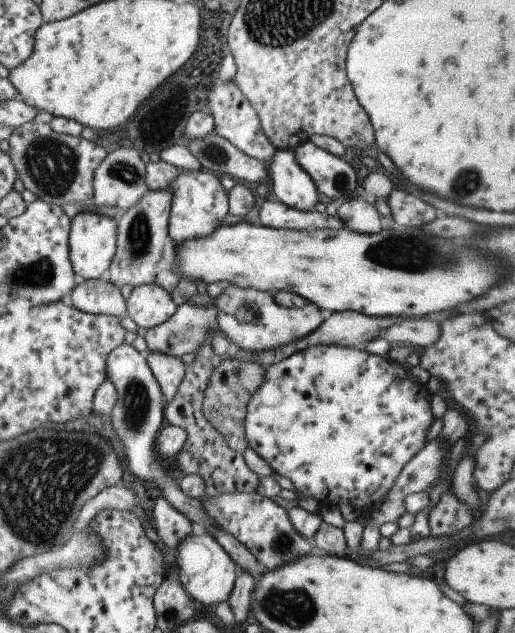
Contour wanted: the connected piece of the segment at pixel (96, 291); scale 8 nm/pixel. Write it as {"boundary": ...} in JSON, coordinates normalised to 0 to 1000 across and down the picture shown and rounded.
{"boundary":[[[202,441],[151,442],[128,474],[153,491],[227,502],[245,499],[245,476],[231,453]]]}

